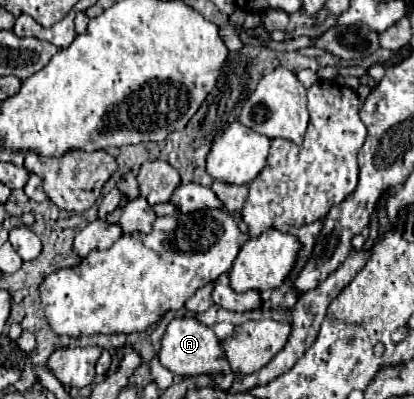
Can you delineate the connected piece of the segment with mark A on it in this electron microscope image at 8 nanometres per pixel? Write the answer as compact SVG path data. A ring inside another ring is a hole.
M174 318L164 336L162 336L162 348L158 352L158 358L164 368L178 376L198 376L198 374L230 374L230 366L226 362L226 354L222 350L220 340L212 332L212 328L204 326L196 318Z

